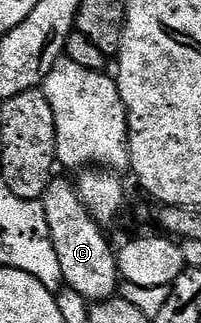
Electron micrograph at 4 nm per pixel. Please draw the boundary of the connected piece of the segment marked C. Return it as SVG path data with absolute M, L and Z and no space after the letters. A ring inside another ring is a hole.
M57 176L46 187L42 204L46 211L46 227L50 227L50 239L54 243L54 251L58 251L58 267L62 267L63 284L69 285L78 296L89 297L89 302L92 303L113 296L118 289L116 253L108 246L107 239L100 234L103 233L102 226L93 219L90 211L82 203L77 186L73 182L71 185L66 178Z

